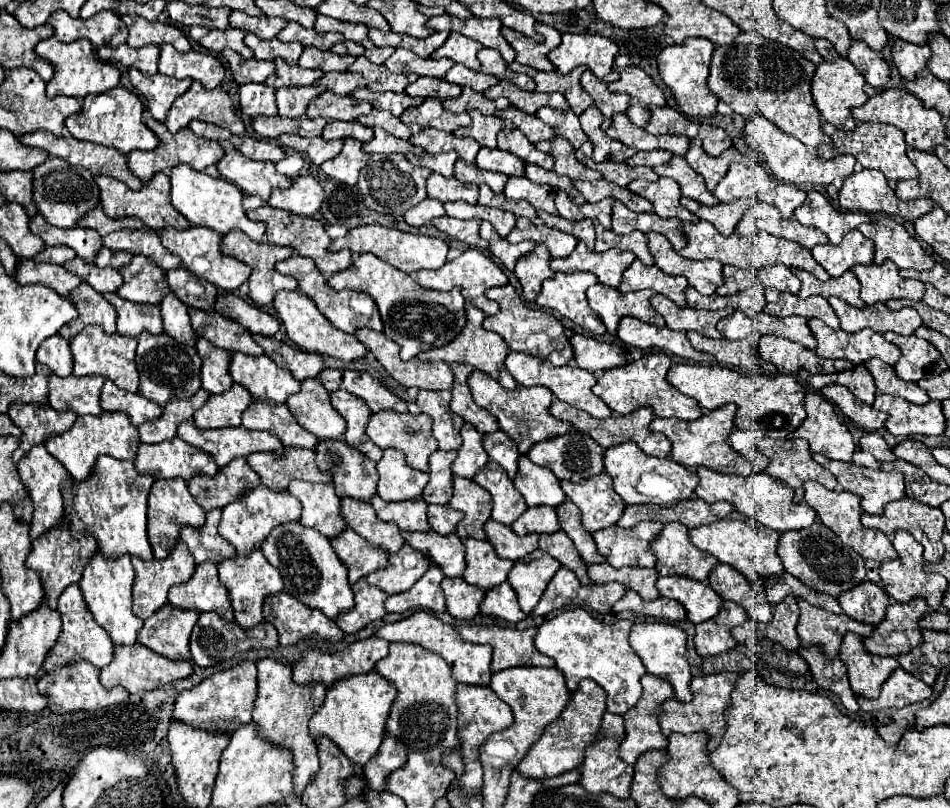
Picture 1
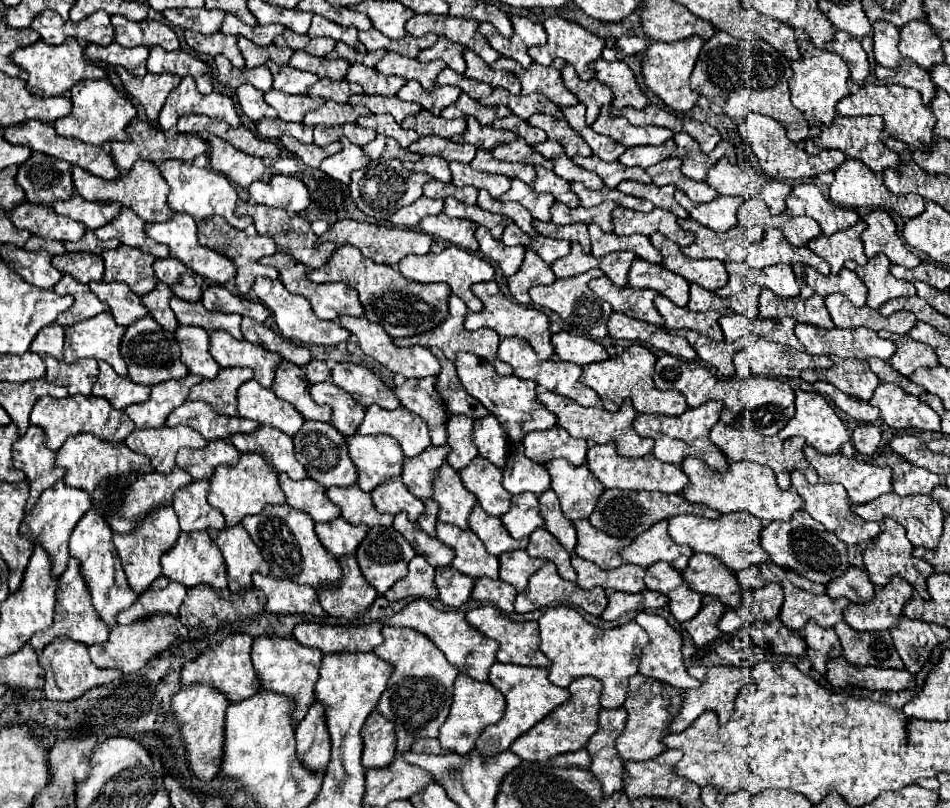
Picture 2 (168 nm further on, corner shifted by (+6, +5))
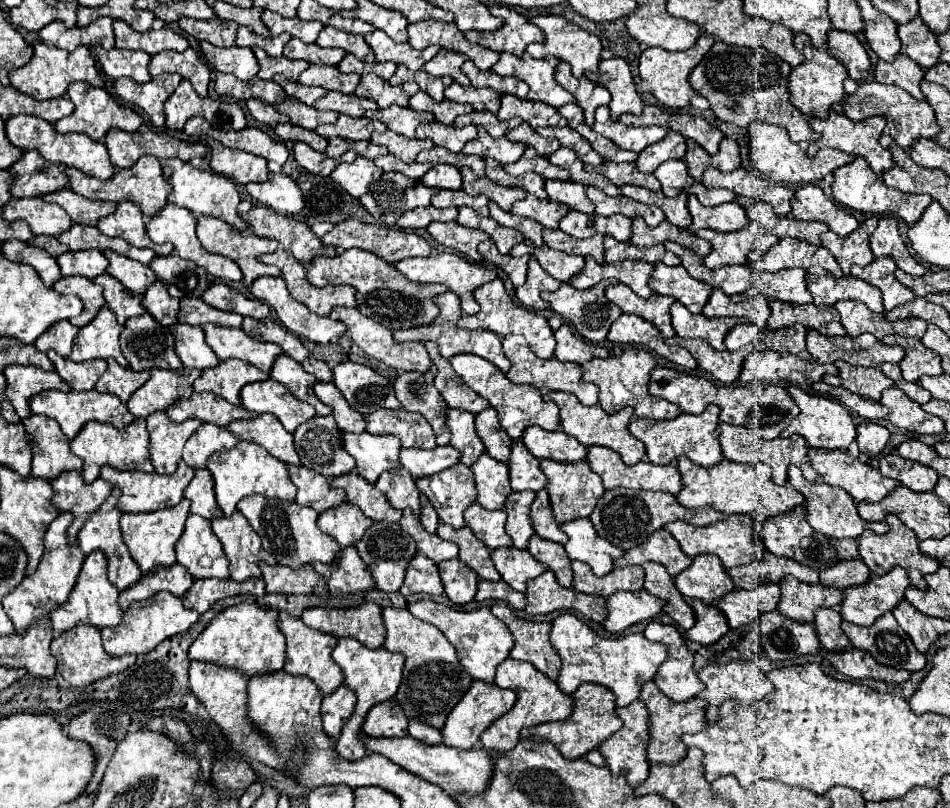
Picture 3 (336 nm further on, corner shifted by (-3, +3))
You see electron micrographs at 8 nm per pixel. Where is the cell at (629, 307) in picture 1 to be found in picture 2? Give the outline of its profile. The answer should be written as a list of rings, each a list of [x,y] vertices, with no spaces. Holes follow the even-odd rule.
[[[607,277],[593,279],[589,283],[589,289],[599,295],[601,299],[609,301],[613,311],[621,311],[633,319],[653,323],[657,327],[663,327],[663,317],[653,305],[653,299],[657,293],[653,289],[633,289],[633,287],[617,287]]]

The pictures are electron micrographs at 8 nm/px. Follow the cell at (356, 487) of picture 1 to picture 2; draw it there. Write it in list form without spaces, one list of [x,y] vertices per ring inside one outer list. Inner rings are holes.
[[[305,421],[301,425],[301,429],[293,435],[293,445],[295,445],[297,461],[307,469],[307,475],[313,481],[321,483],[323,487],[355,485],[355,465],[349,459],[345,439],[343,439],[343,435],[331,423]]]

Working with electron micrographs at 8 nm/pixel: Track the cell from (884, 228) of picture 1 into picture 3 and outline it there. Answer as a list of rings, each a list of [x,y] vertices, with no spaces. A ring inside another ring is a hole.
[[[882,217],[878,223],[878,229],[870,235],[870,249],[872,249],[874,257],[882,257],[882,255],[892,257],[896,261],[898,269],[902,269],[904,273],[910,273],[910,275],[926,273],[926,269],[908,253],[902,237],[898,233],[898,227],[888,217]]]

